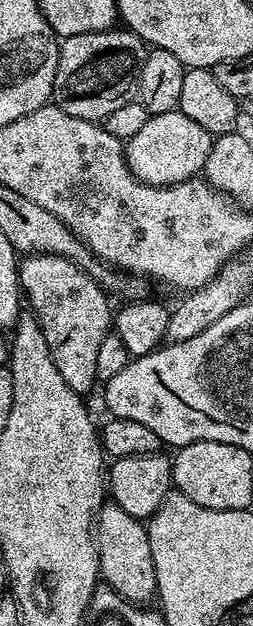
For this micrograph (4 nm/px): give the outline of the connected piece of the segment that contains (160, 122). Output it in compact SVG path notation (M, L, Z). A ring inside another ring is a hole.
M176 109L148 117L145 126L132 139L126 140L125 154L129 169L139 180L154 187L168 187L196 178L202 172L212 142L213 136L201 129L197 121Z

